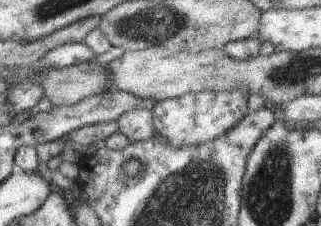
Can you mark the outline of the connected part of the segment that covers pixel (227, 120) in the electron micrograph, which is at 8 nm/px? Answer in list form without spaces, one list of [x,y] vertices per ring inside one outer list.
[[[240,90],[219,92],[219,94],[205,91],[159,101],[154,108],[157,132],[163,138],[167,138],[167,144],[171,146],[197,146],[223,136],[227,130],[239,124],[239,120],[251,110],[247,107],[248,95],[247,91]]]

